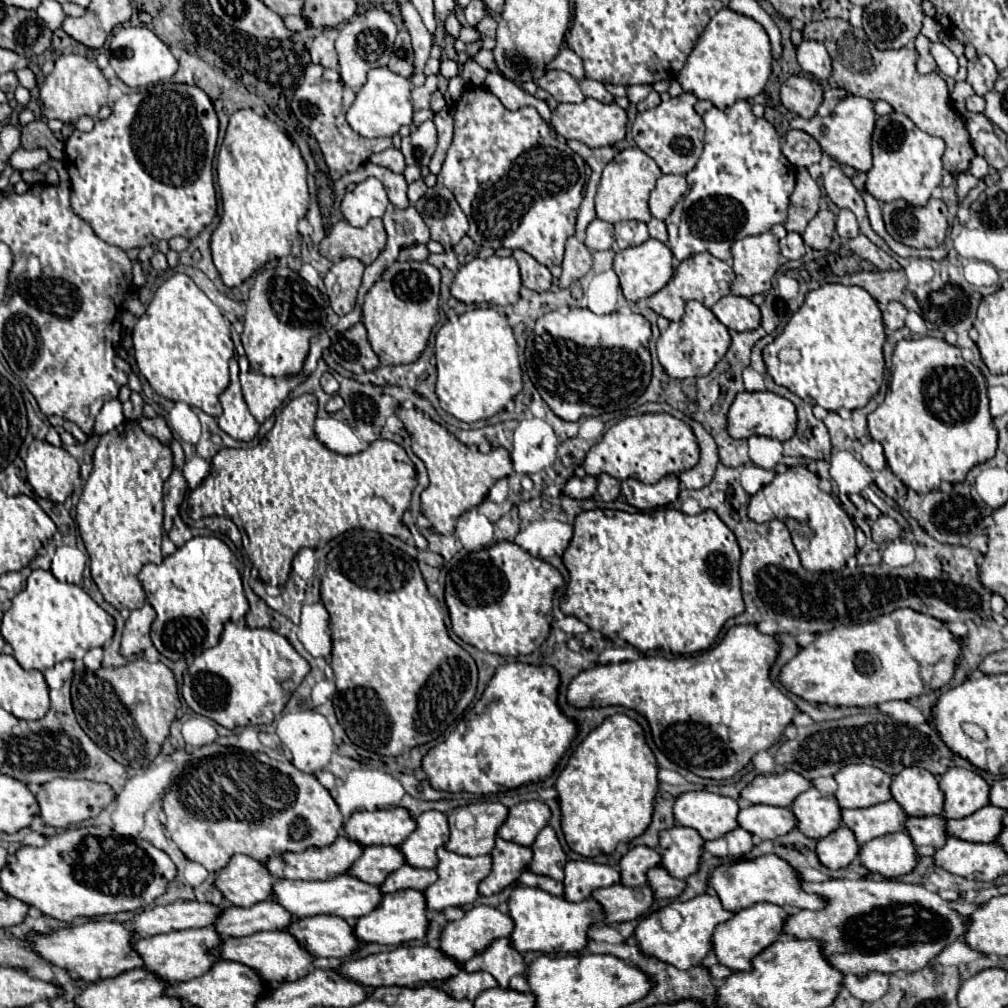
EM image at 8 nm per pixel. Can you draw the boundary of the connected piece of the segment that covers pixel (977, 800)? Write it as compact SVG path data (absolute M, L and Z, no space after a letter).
M949 769L941 779L941 789L945 793L943 815L949 819L963 819L989 805L989 785L971 769Z

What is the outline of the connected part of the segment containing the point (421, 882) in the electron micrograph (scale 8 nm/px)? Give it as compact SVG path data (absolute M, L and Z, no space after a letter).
M403 865L401 869L393 871L385 879L381 889L383 889L383 893L393 893L393 891L401 891L401 889L425 891L435 881L437 881L435 869L417 869L417 867L411 867L411 865Z

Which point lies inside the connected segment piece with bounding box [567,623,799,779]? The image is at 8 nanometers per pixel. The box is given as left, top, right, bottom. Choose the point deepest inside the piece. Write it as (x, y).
(710, 713)

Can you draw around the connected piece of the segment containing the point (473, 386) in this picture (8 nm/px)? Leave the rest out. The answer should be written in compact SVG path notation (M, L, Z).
M491 307L447 321L435 335L435 360L439 403L443 411L465 423L493 417L523 389L513 329L507 317Z

